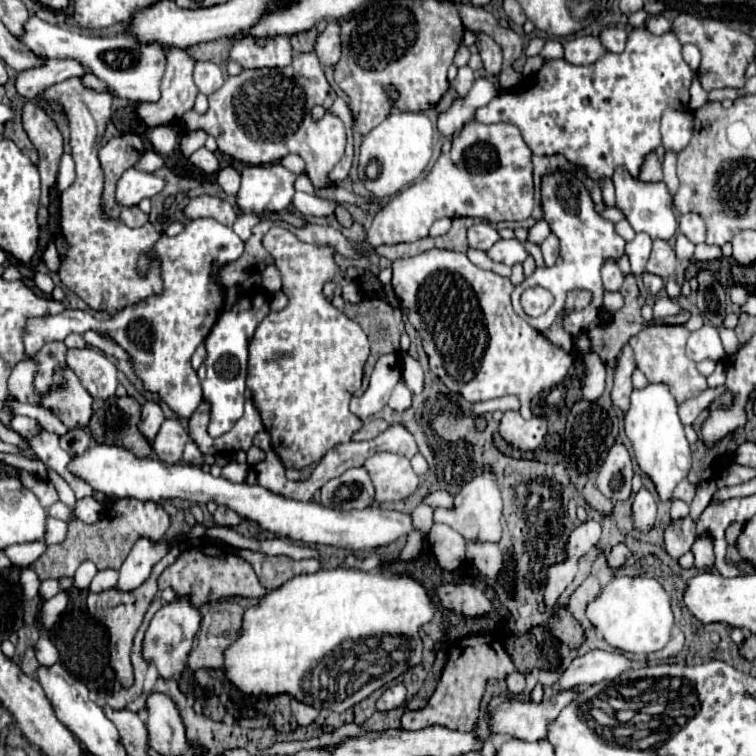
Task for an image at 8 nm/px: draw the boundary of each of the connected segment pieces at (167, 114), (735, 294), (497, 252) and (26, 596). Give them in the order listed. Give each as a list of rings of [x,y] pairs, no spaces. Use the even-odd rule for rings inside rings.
[[[169,48],[167,50],[167,68],[161,78],[161,98],[157,102],[139,102],[135,108],[137,120],[147,124],[149,128],[155,128],[155,126],[179,120],[187,110],[191,110],[195,96],[199,94],[195,82],[193,82],[193,66],[195,66],[195,62],[187,56],[185,50]]]
[[[733,285],[729,289],[731,301],[737,305],[743,305],[749,296],[749,292],[742,285]]]
[[[517,238],[497,240],[487,254],[489,254],[489,258],[493,258],[495,262],[503,262],[503,264],[507,264],[507,266],[523,264],[523,260],[529,256],[527,250],[523,248],[523,244],[521,244]]]
[[[23,568],[21,570],[21,580],[19,580],[19,584],[21,584],[21,592],[23,592],[23,600],[31,600],[31,598],[35,598],[37,596],[37,590],[39,590],[39,578],[37,578],[37,574],[33,572],[33,570],[29,570],[29,568]]]

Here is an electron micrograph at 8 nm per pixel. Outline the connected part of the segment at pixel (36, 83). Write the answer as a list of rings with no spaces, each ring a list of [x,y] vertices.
[[[47,60],[41,66],[23,70],[17,74],[15,88],[27,100],[37,100],[47,88],[63,82],[71,76],[83,76],[81,64],[73,60]]]

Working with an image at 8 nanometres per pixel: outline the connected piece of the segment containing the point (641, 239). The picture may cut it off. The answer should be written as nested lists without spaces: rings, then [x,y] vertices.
[[[635,234],[635,238],[631,242],[627,242],[627,246],[625,246],[625,254],[631,262],[631,274],[635,274],[635,276],[643,274],[645,264],[651,254],[651,238],[647,234]]]

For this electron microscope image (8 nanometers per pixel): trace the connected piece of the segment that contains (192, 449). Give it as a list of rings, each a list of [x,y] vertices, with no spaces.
[[[189,440],[187,446],[185,446],[183,460],[185,460],[187,464],[193,464],[193,466],[201,466],[201,464],[213,466],[213,464],[215,464],[215,456],[213,456],[213,454],[203,454],[191,440]]]

